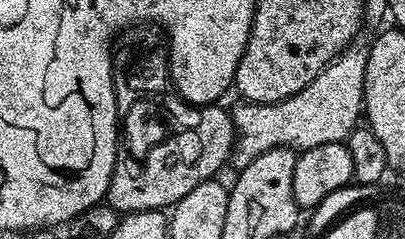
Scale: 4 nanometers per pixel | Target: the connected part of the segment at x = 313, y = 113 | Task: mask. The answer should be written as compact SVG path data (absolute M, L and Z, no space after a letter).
M369 38L354 39L312 82L304 85L300 93L281 99L278 103L238 101L232 107L235 134L232 163L235 163L235 168L248 166L256 157L260 157L260 153L268 153L268 149L288 147L304 152L316 145L345 141L359 126L364 115L364 81L370 45Z

